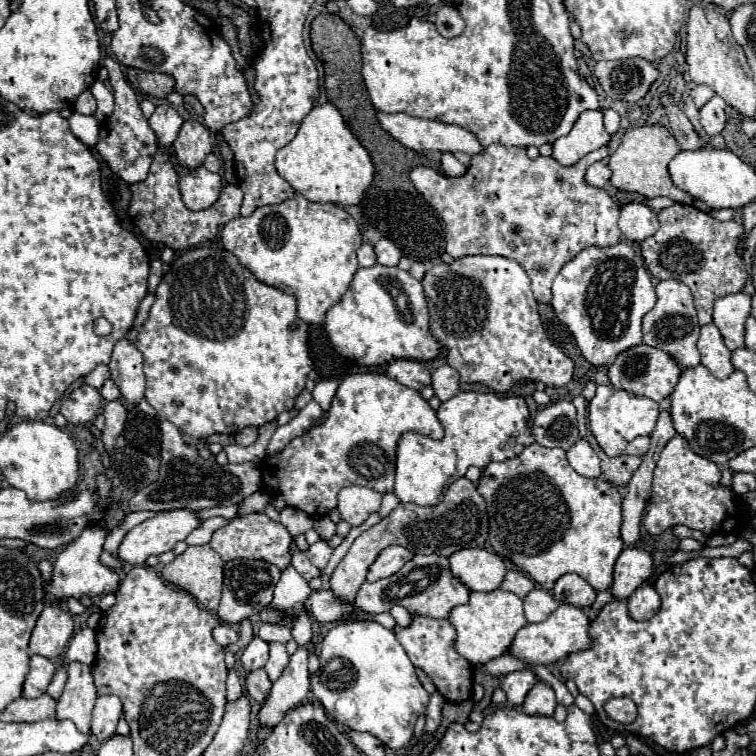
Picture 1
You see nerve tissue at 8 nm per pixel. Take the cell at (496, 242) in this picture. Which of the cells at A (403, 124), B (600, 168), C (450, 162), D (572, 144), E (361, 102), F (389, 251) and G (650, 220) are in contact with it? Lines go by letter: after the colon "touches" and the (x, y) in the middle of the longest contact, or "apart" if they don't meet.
A: touches (478, 153)
B: touches (586, 172)
C: touches (453, 176)
D: touches (578, 160)
E: touches (427, 201)
F: apart
G: touches (618, 224)

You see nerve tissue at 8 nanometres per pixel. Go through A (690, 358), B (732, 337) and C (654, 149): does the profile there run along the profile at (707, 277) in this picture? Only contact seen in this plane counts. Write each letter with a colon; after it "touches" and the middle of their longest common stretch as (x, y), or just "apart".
A: touches (689, 290)
B: touches (721, 297)
C: touches (683, 203)

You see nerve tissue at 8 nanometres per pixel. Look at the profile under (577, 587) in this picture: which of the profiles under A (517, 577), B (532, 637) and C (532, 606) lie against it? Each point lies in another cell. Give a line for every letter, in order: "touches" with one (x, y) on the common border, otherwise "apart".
A: apart
B: touches (572, 605)
C: touches (554, 597)

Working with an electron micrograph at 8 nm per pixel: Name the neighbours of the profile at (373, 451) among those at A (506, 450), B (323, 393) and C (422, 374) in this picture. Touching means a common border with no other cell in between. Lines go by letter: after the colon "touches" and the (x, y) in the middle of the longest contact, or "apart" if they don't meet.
A: touches (420, 433)
B: touches (333, 397)
C: touches (400, 383)

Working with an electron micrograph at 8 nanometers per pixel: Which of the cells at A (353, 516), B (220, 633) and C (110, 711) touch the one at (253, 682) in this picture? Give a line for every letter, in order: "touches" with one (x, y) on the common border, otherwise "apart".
A: apart
B: apart
C: apart

